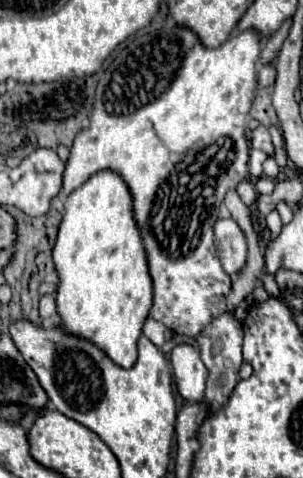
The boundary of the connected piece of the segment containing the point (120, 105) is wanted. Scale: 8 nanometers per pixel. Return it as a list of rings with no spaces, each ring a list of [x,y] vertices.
[[[166,24],[154,32],[144,32],[144,36],[134,36],[126,48],[114,58],[114,62],[106,68],[106,72],[102,74],[98,88],[96,88],[96,102],[94,102],[94,112],[90,116],[90,130],[82,130],[76,140],[74,146],[70,150],[70,158],[66,164],[66,172],[64,172],[64,186],[62,186],[62,194],[70,194],[74,188],[78,188],[82,182],[86,182],[92,174],[100,172],[100,170],[116,170],[126,184],[130,186],[130,192],[134,196],[134,216],[138,220],[138,228],[142,232],[144,244],[146,244],[146,252],[148,252],[148,264],[150,264],[150,276],[154,282],[154,306],[150,316],[158,322],[162,322],[164,326],[168,326],[172,332],[194,338],[198,336],[198,332],[214,318],[220,316],[222,312],[226,312],[226,294],[230,292],[230,278],[226,276],[226,272],[222,270],[222,264],[216,256],[216,246],[214,246],[214,222],[218,218],[220,206],[224,202],[224,194],[230,188],[236,188],[248,174],[248,158],[250,158],[250,148],[248,148],[248,140],[246,140],[246,116],[248,110],[252,106],[254,100],[254,92],[258,88],[258,80],[256,80],[256,62],[260,60],[260,36],[256,30],[240,30],[238,34],[232,34],[224,44],[220,44],[218,48],[206,48],[200,38],[186,26],[178,26],[178,24]]]

